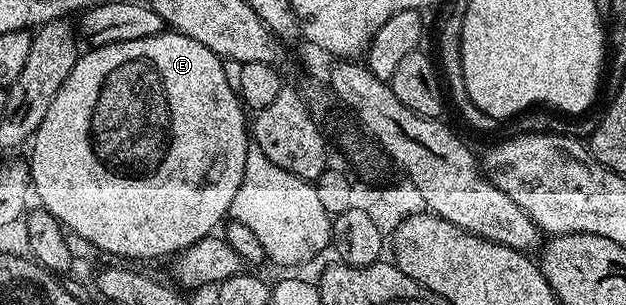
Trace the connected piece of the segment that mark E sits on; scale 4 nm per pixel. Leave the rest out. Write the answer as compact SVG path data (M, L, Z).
M163 31L148 39L132 39L128 43L87 48L72 67L68 79L64 79L60 91L56 91L56 99L52 99L48 115L44 115L44 123L40 123L32 138L34 150L28 158L28 166L33 192L38 192L38 197L42 200L39 201L41 208L57 218L71 234L74 232L88 244L95 245L114 257L166 257L169 253L177 255L192 243L211 236L217 230L214 228L227 220L232 199L236 199L236 191L240 191L240 179L244 179L244 159L252 143L248 136L247 110L232 84L231 74L230 77L226 74L225 67L227 68L223 58L208 51L204 43L196 43L196 39L173 31Z

